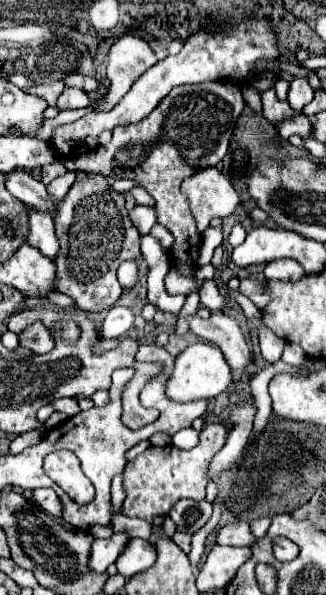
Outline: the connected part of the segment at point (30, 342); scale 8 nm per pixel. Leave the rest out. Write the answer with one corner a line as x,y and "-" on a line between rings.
34,323
32,327
26,327
24,335
20,335
20,345
42,355
42,353
52,351
56,347
56,341
54,341
52,331
48,331
42,323

